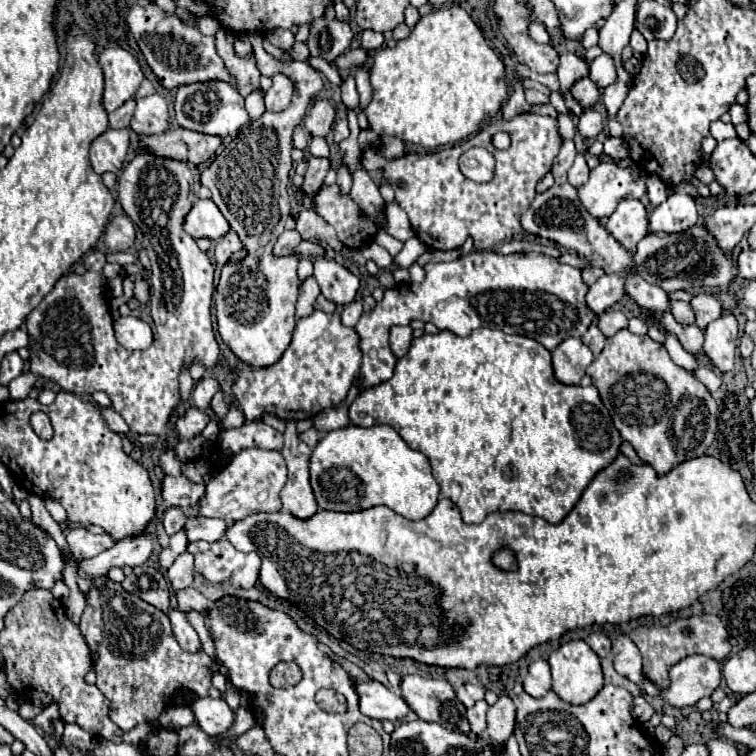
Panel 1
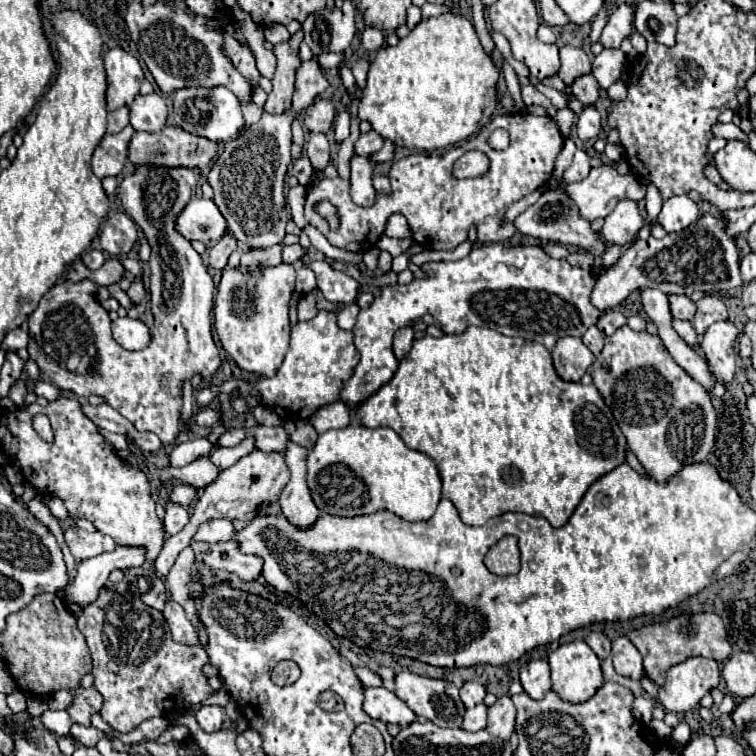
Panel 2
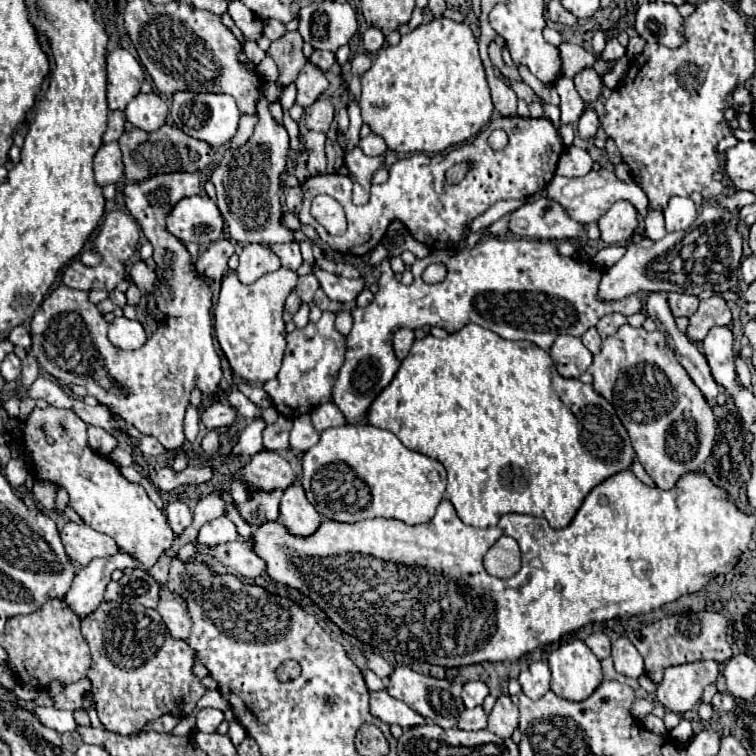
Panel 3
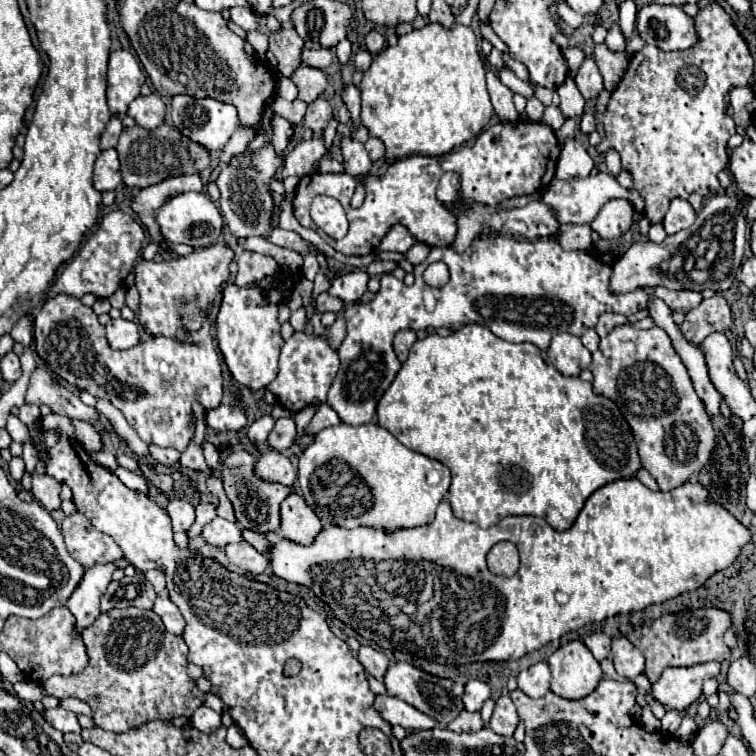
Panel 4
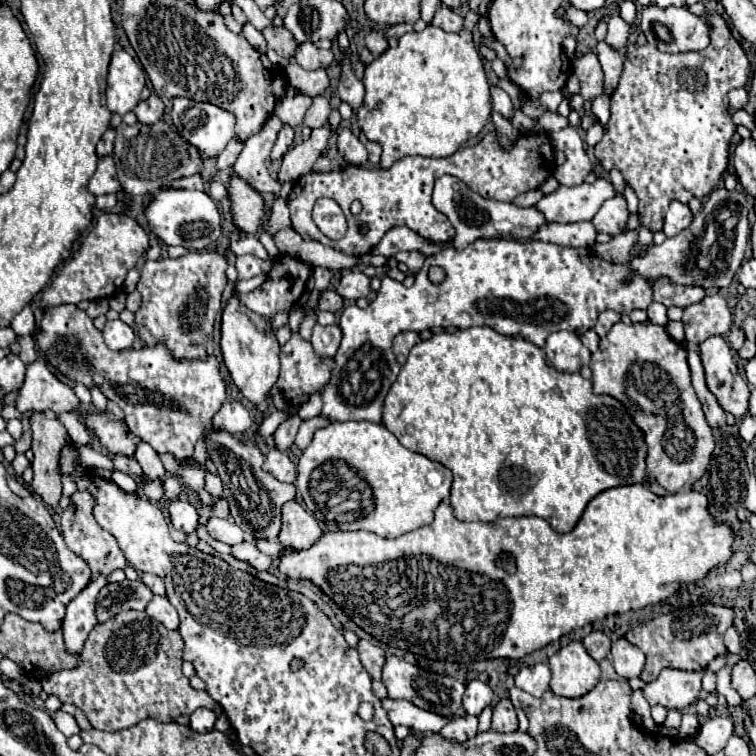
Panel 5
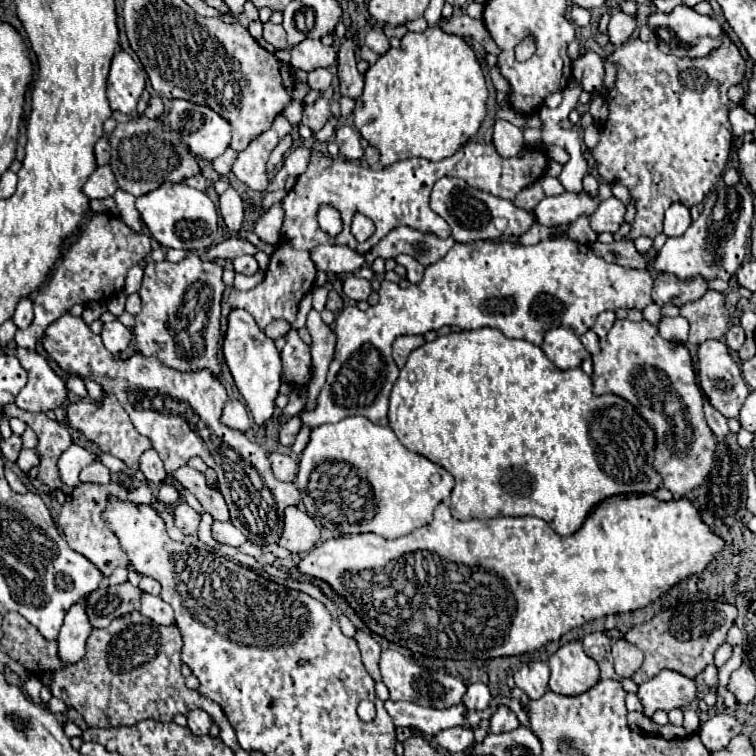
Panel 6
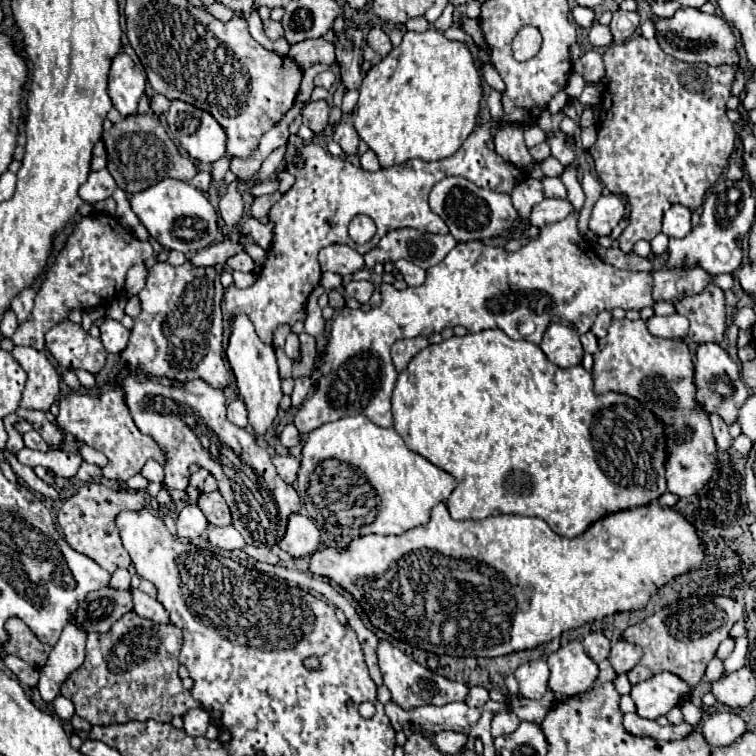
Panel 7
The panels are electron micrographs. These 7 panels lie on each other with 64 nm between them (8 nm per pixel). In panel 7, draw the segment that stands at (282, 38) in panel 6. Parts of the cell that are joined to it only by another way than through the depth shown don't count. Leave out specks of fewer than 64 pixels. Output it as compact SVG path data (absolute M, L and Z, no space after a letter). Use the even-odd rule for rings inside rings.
M264 20L264 32L270 40L278 40L284 36L284 30L282 30L282 24L280 22L274 22L274 20Z

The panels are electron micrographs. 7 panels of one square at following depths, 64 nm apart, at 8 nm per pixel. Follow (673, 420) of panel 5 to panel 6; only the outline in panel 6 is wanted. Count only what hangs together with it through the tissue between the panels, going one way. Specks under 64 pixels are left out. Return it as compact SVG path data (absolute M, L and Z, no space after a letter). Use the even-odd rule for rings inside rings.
M616 320L606 336L602 352L598 356L592 356L592 362L594 362L594 374L592 374L594 392L616 394L628 400L636 408L636 412L640 412L640 416L644 416L644 420L652 424L652 430L656 432L654 464L656 464L656 472L662 476L662 486L666 486L674 494L674 498L682 498L692 488L700 486L710 474L710 468L714 462L716 436L712 436L712 430L708 428L704 420L702 396L696 386L692 356L686 350L686 346L680 342L664 340L658 334L658 328L646 320L642 322Z

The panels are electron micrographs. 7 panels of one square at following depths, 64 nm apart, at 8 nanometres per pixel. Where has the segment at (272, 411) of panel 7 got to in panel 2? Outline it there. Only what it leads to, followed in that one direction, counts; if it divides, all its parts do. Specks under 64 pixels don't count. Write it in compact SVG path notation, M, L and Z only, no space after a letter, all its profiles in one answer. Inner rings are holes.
M286 262L248 272L230 266L222 270L222 280L214 298L214 326L222 346L242 370L274 376L280 368L290 342L290 306L284 306L284 302L290 302L296 292L294 282L294 266Z

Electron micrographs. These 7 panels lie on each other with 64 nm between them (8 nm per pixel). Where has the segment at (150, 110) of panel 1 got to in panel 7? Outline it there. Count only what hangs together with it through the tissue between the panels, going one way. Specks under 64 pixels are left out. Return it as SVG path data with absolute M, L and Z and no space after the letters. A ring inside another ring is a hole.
M154 94L154 96L152 96L152 100L150 100L150 110L152 110L152 114L156 114L156 116L160 116L160 114L168 112L168 106L170 106L170 100L168 100L166 96Z

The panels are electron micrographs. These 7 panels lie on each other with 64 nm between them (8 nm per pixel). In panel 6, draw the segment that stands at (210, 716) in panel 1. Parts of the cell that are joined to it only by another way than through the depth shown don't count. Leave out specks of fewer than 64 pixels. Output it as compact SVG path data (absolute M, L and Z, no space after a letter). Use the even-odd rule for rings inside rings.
M192 710L188 714L188 728L192 730L192 734L202 736L210 730L210 726L212 726L212 718L204 710Z

